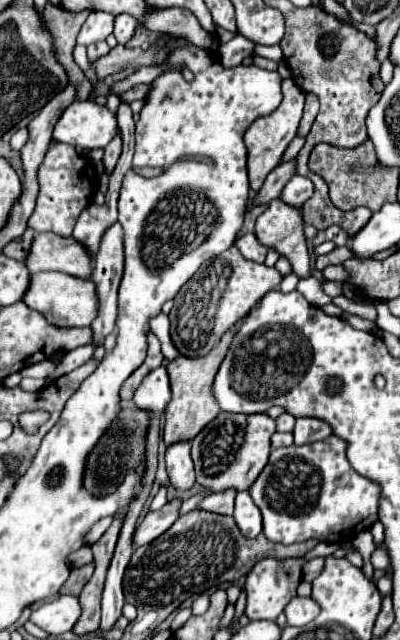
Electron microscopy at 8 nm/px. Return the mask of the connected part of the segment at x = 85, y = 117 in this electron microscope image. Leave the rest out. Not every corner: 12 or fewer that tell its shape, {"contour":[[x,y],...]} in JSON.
{"contour":[[93,99],[71,103],[53,139],[105,147],[117,119]]}

